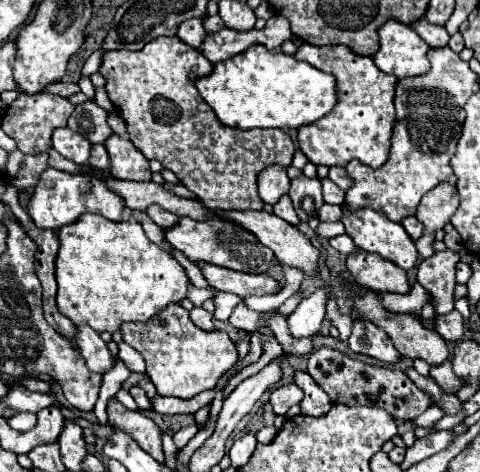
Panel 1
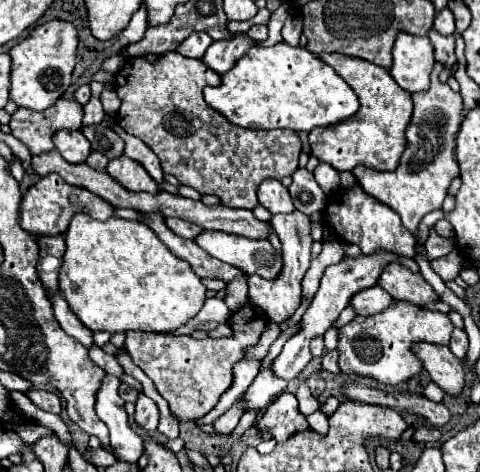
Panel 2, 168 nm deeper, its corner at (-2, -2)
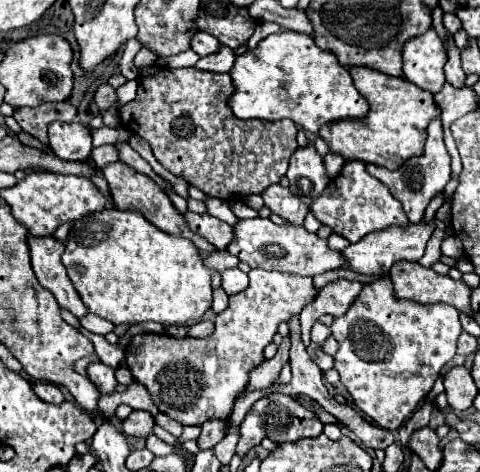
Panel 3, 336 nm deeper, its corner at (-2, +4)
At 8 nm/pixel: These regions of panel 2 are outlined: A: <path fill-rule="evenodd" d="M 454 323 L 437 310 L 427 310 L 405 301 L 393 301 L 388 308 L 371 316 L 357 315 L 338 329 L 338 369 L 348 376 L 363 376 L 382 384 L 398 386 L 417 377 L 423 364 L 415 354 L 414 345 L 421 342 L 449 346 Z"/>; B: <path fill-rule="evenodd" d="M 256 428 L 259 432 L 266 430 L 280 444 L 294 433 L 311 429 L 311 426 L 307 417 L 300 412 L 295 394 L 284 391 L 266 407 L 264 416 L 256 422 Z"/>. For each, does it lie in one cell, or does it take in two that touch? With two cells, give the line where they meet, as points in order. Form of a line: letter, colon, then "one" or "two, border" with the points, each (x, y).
A: one
B: one

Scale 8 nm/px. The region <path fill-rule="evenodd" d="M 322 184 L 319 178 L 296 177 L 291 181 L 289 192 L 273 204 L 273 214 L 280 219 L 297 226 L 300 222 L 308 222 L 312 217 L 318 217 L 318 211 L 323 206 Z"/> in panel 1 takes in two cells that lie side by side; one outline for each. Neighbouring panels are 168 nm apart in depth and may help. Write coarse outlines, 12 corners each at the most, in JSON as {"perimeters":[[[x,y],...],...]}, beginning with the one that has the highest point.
{"perimeters":[[[296,177],[287,194],[300,222],[323,206],[319,178]],[[286,193],[273,204],[273,214],[298,227],[300,219]]]}

